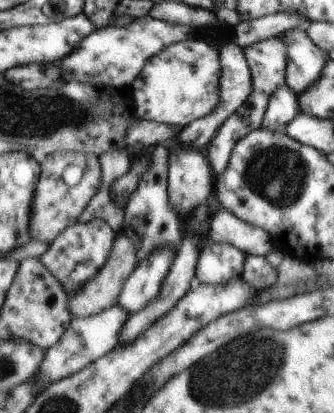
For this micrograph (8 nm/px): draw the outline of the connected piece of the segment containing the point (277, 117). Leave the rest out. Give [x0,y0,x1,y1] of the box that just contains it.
[260,84,298,133]

